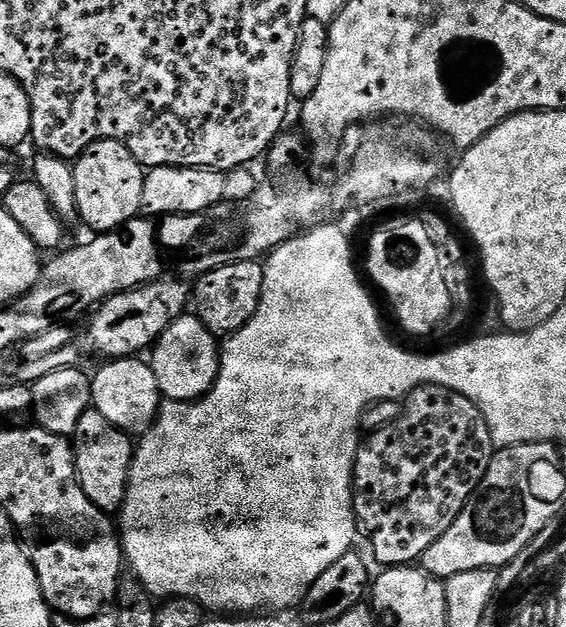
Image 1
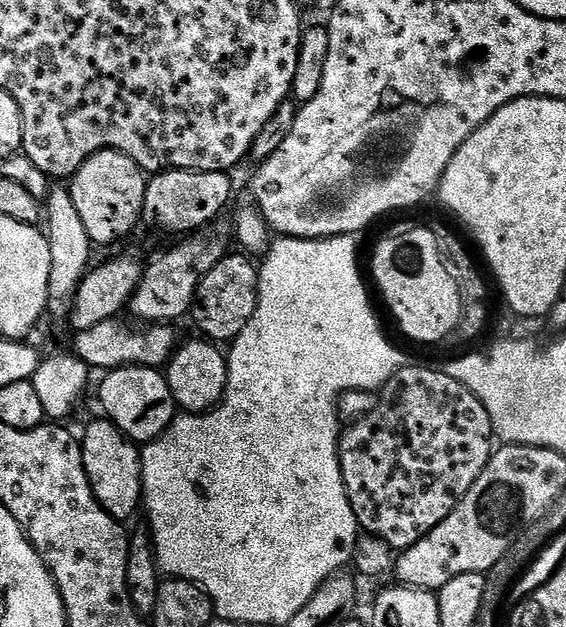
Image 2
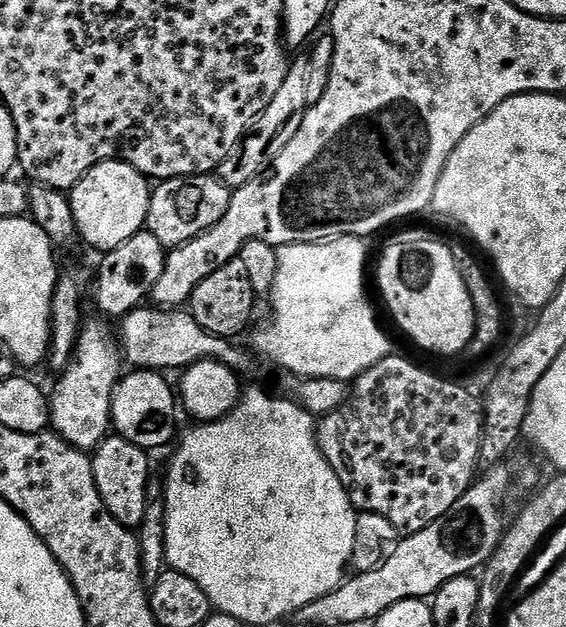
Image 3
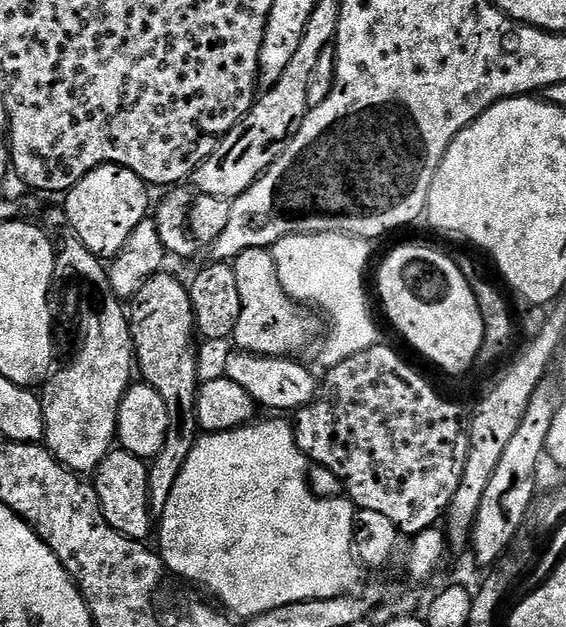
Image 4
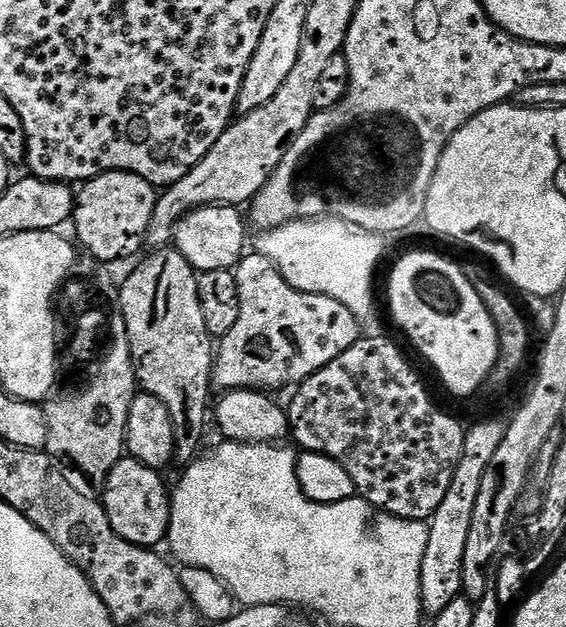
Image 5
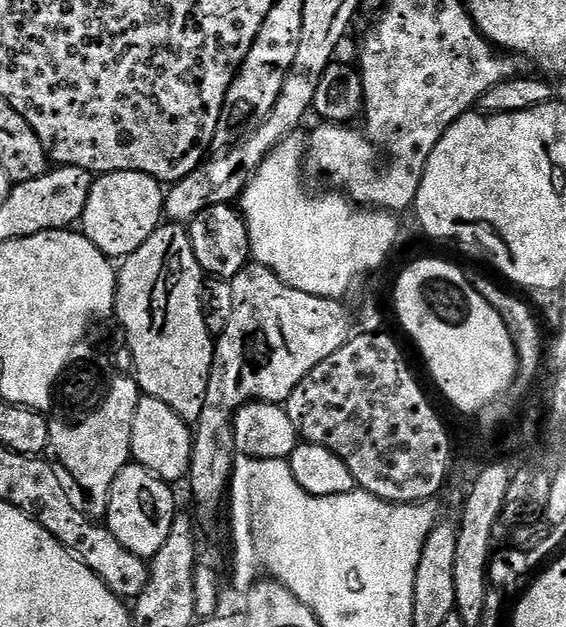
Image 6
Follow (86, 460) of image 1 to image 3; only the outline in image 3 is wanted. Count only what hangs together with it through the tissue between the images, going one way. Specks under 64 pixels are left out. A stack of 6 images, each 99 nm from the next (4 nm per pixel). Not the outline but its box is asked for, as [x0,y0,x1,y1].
[91,434,149,530]

